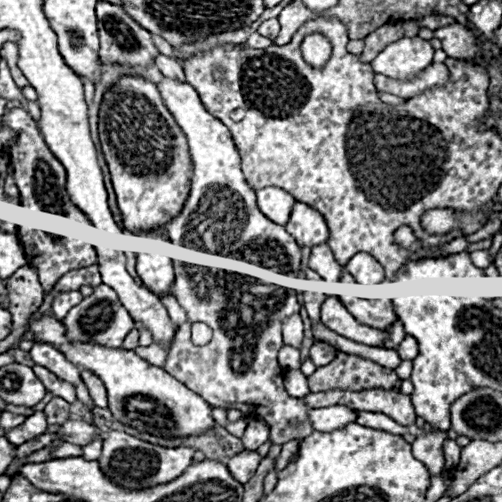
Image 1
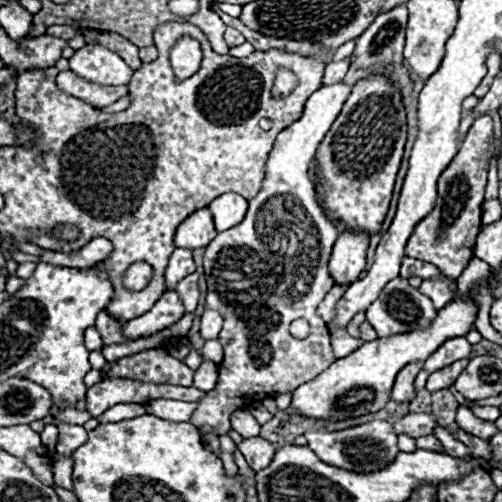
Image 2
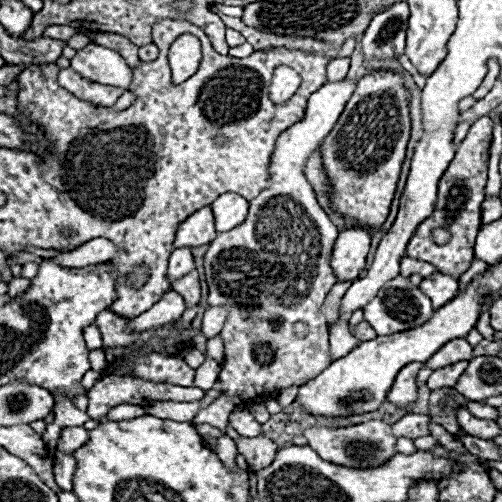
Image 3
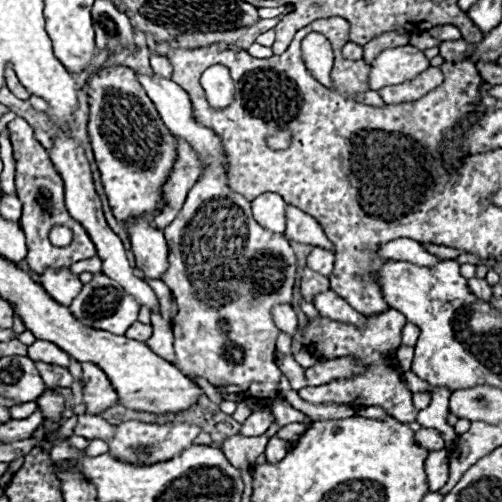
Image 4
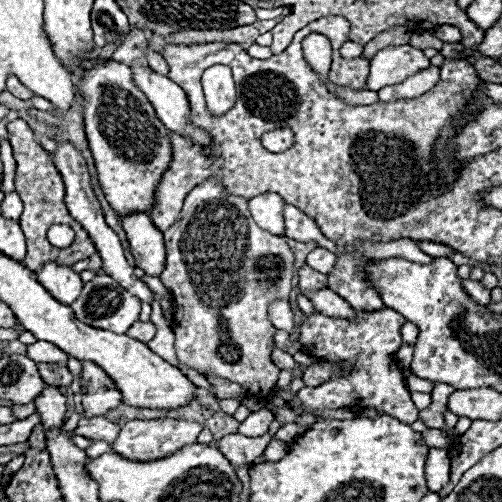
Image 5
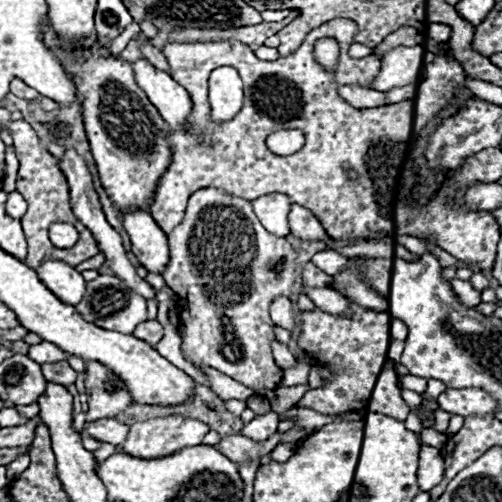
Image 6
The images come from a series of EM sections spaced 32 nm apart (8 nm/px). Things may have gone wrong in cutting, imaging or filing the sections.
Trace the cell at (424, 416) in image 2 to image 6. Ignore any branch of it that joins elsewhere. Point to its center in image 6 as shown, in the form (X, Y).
(109, 431)

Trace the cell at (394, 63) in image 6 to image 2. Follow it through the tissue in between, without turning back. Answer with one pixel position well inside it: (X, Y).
(96, 65)

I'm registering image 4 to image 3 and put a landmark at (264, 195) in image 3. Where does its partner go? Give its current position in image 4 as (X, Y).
(237, 195)

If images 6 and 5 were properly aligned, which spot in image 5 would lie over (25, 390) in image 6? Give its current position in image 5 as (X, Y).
(21, 389)

